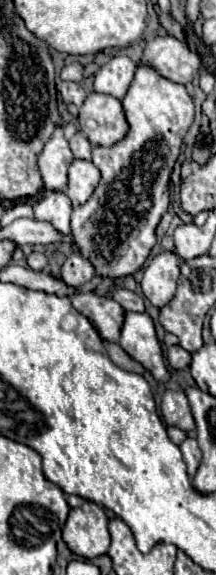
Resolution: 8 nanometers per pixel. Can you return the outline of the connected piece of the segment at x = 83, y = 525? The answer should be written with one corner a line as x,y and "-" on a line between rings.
84,502
80,508
72,508
62,530
64,542
80,558
98,558
110,548
108,516
102,506

